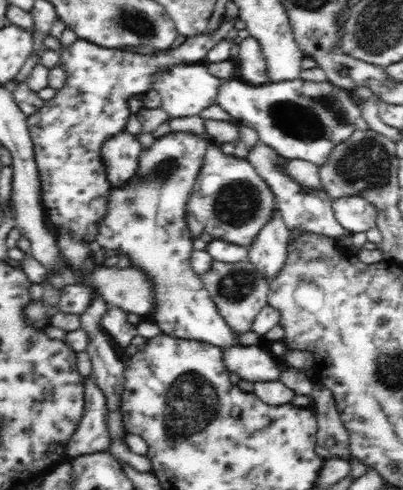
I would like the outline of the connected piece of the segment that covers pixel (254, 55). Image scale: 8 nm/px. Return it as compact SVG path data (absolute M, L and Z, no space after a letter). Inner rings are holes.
M252 36L242 39L239 44L238 59L240 59L240 77L246 84L268 85L272 83L266 72L266 60L264 59L260 44Z

